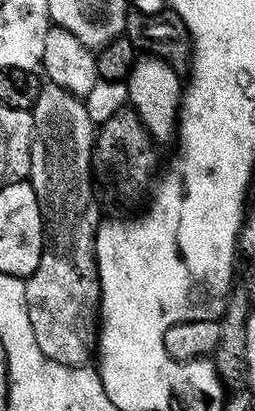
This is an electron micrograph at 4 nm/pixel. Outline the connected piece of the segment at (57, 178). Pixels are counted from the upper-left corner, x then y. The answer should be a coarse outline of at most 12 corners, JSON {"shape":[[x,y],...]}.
{"shape":[[61,86],[33,104],[44,251],[26,279],[38,348],[98,346],[97,123]]}

